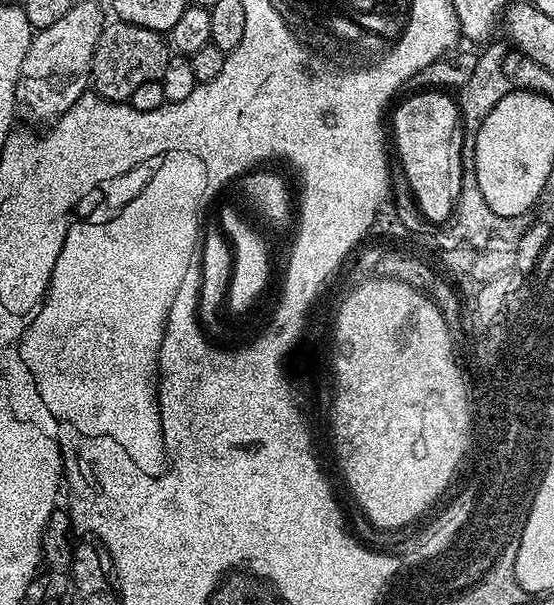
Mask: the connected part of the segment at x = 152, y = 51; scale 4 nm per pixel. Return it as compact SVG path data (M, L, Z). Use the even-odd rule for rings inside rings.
M113 20L110 26L108 23L102 29L99 44L95 44L92 89L108 102L126 101L131 92L135 92L135 88L140 88L142 84L160 82L163 72L167 72L170 57L168 41L158 31L148 30L130 22Z

